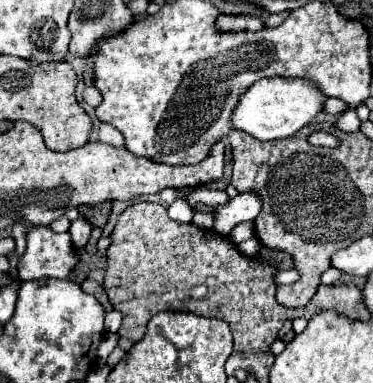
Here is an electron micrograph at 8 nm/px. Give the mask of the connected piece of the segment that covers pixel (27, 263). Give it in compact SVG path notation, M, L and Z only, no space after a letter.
M33 228L27 234L25 254L19 258L17 272L23 282L39 278L71 280L71 271L77 264L77 250L71 234L57 234L51 228Z

